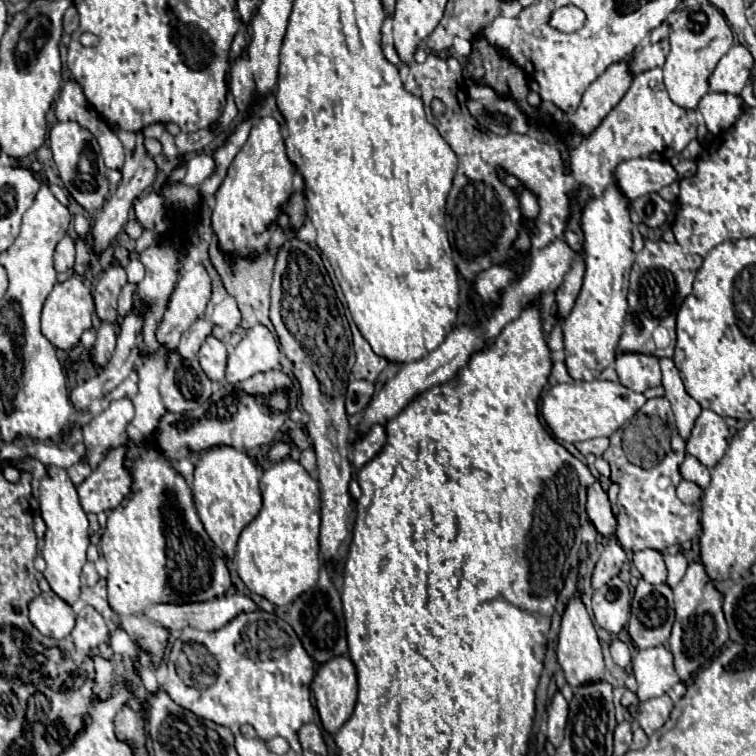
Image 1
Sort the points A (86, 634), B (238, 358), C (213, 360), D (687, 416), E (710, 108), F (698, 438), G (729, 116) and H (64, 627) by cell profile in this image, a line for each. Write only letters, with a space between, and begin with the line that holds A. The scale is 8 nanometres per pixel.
A
B
C
D
E G
F
H

